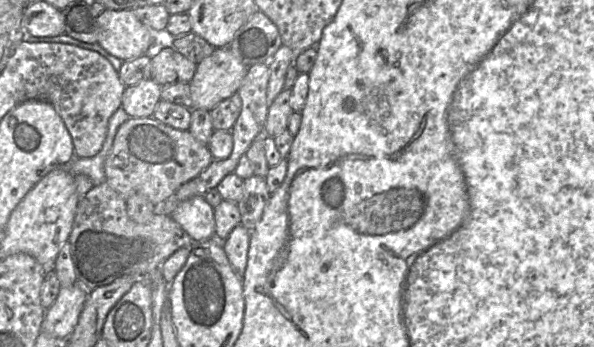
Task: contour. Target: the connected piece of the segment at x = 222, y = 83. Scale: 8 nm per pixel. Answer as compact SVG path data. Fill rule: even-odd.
M216 48L213 53L203 59L189 82L193 109L211 111L221 101L231 97L238 89L248 71L237 55L229 48Z

